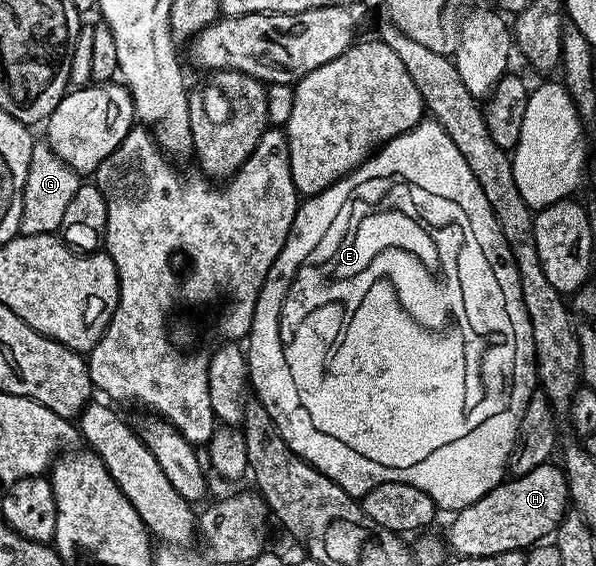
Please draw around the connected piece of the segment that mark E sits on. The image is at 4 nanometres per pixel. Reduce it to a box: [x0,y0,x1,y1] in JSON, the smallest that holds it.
[247,118,538,514]

